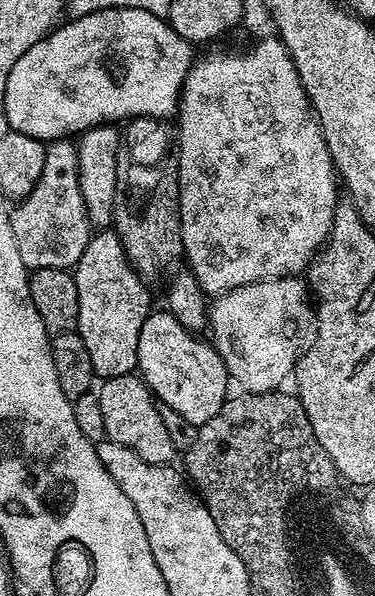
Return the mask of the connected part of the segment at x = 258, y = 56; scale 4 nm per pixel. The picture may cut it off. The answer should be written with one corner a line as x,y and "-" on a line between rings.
271,35
272,37
264,37
261,41
253,43
249,49
240,49
237,53
208,53
204,58
193,60
192,69
186,75
184,80
184,88
180,91
180,103
178,106
178,117
180,113
180,153
178,152
179,162
179,188
180,188
180,219
181,219
181,243
183,245
183,256
188,259
186,262
187,268
191,270
196,276
198,283
208,295
219,295
228,293
232,289
237,289
243,285
249,285
255,281
269,281
275,277
295,277
303,274
307,270
308,264
313,261
316,254
323,249
324,244
328,242
328,236
332,230
334,223
334,215
336,214
336,207
338,198
336,198
336,185
338,189
338,174
335,165
332,163
332,156
328,150
328,144
324,138
323,131
320,130
320,122
316,119
316,114
312,111
312,104
308,101
306,91
300,82
300,73
296,70
296,64
293,63
288,49
282,42
279,36

